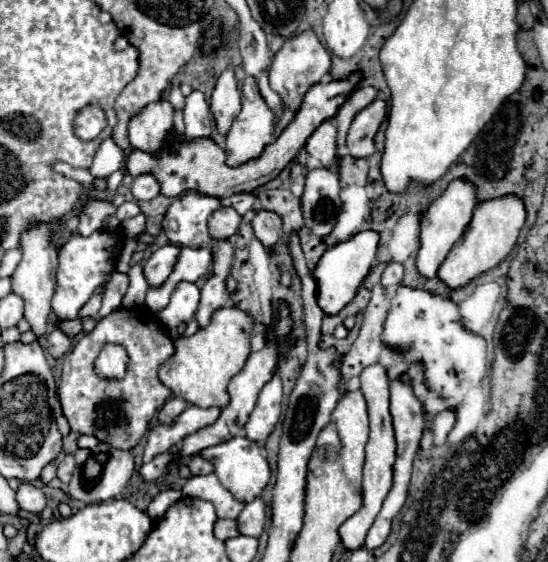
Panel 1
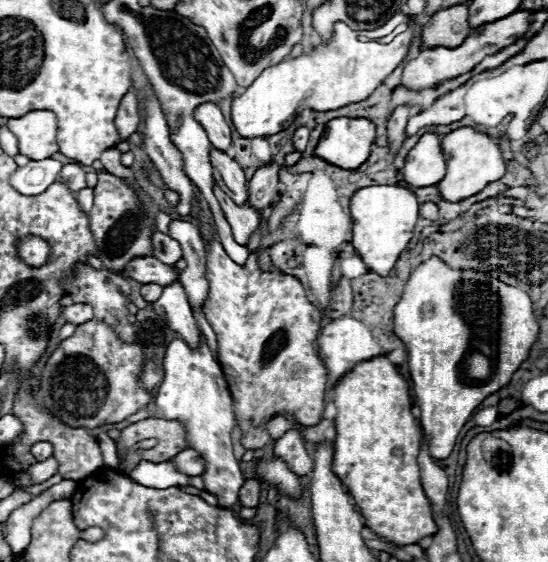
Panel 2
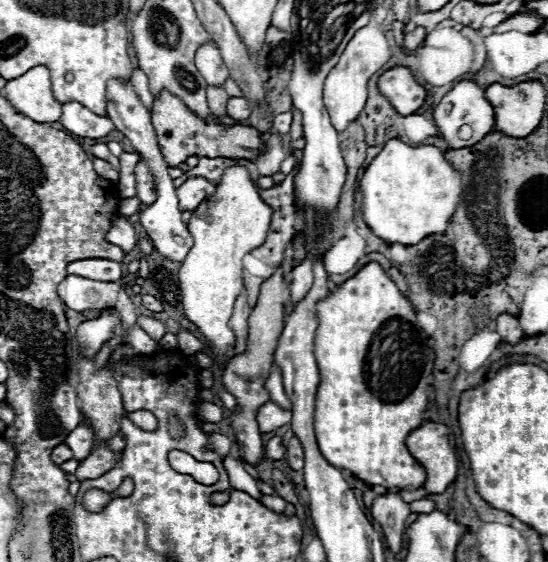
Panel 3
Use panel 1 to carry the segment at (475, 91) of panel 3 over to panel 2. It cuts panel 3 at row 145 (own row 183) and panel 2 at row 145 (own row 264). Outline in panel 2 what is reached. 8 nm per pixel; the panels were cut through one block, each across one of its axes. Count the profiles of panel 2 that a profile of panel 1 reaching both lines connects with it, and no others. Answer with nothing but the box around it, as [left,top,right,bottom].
[402,134,446,188]

